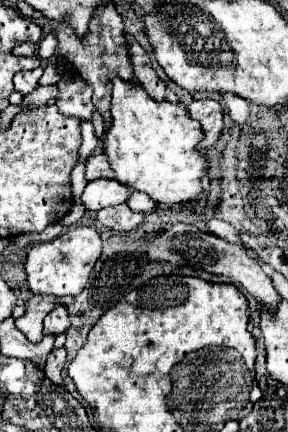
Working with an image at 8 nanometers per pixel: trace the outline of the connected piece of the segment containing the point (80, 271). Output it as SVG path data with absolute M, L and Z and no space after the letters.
M91 225L69 227L67 233L55 237L53 241L31 245L25 261L27 283L33 293L55 295L55 297L75 297L87 285L93 265L101 255L101 237Z

